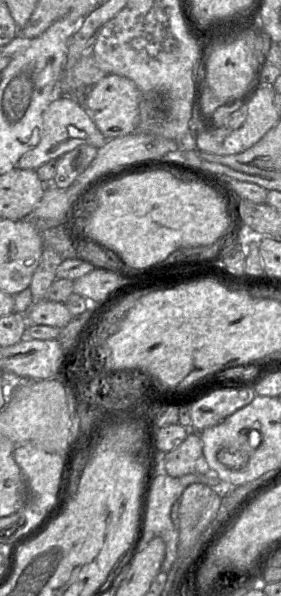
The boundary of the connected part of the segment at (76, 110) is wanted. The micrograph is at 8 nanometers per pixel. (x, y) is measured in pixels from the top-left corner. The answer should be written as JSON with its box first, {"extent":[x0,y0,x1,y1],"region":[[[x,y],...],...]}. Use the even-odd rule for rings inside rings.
{"extent":[17,95,107,170],"region":[[[62,95],[51,102],[44,111],[41,140],[35,148],[21,156],[17,167],[24,170],[37,170],[45,163],[59,159],[80,145],[90,145],[99,149],[107,141],[78,100]]]}

